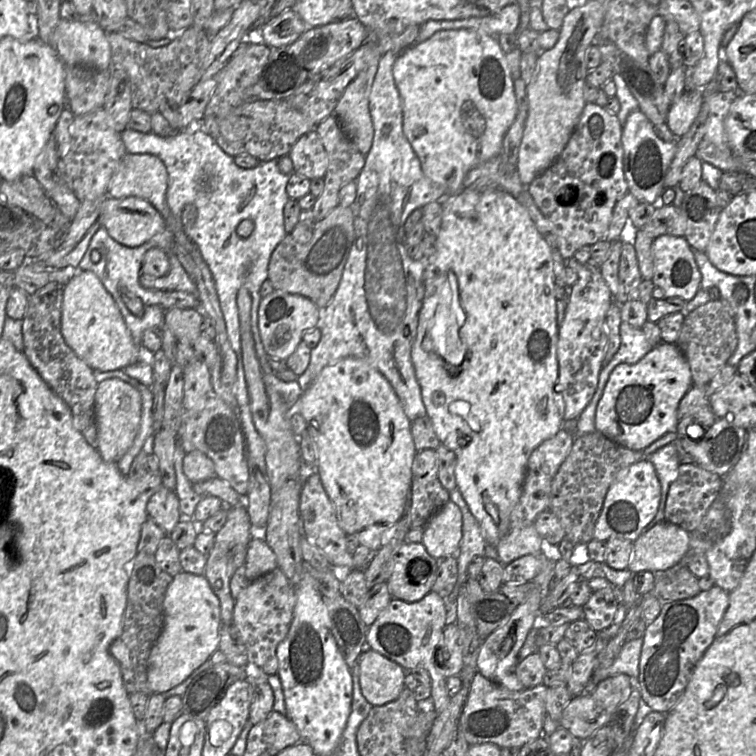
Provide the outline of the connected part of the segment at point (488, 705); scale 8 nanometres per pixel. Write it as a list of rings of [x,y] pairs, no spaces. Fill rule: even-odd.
[[[476,672],[458,722],[469,745],[492,743],[500,748],[521,748],[543,735],[547,687],[537,685],[521,691],[512,691]]]

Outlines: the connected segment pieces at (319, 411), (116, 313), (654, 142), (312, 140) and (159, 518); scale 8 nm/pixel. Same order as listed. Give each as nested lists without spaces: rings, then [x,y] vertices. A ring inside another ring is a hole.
[[[347,357],[323,368],[310,387],[303,391],[296,403],[296,411],[305,419],[307,430],[317,445],[316,473],[320,476],[323,487],[333,504],[339,526],[347,535],[355,536],[360,545],[377,552],[382,546],[389,543],[389,539],[386,539],[384,534],[391,530],[405,513],[405,505],[412,482],[412,464],[417,453],[411,435],[411,421],[405,415],[394,389],[388,380],[367,361],[355,357]]]
[[[81,271],[63,288],[61,333],[71,350],[92,370],[124,369],[144,357],[111,294],[91,271]]]
[[[638,108],[631,112],[622,126],[623,168],[628,192],[640,202],[658,205],[664,191],[664,181],[677,150],[676,141],[665,142],[655,131],[654,124]]]
[[[316,129],[302,135],[287,154],[293,162],[293,172],[308,178],[324,178],[328,156]]]
[[[160,487],[147,502],[148,518],[151,518],[169,535],[181,521],[179,500],[176,493],[166,487]]]

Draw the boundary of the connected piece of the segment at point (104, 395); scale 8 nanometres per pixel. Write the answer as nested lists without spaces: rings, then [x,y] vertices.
[[[111,378],[98,384],[95,392],[97,450],[107,463],[117,463],[132,445],[140,426],[142,402],[139,391],[130,384]]]

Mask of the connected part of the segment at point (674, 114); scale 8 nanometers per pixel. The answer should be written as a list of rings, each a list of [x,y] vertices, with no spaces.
[[[687,89],[670,106],[666,123],[676,138],[685,135],[697,118],[703,103],[701,89]]]

